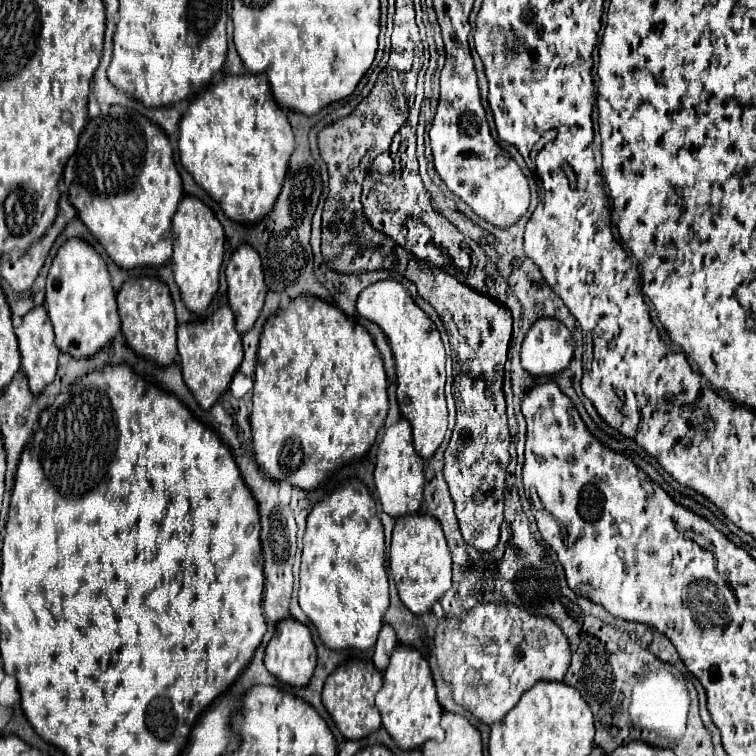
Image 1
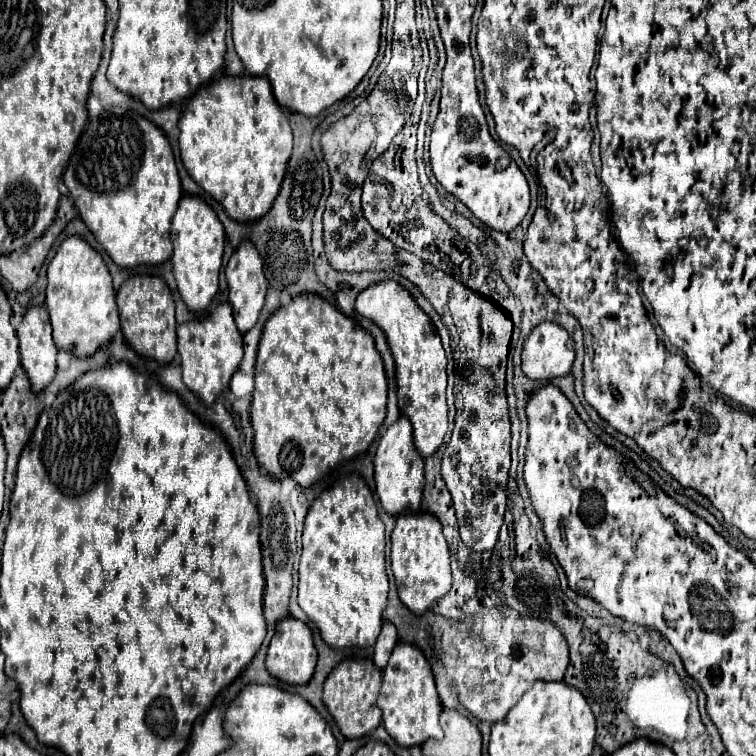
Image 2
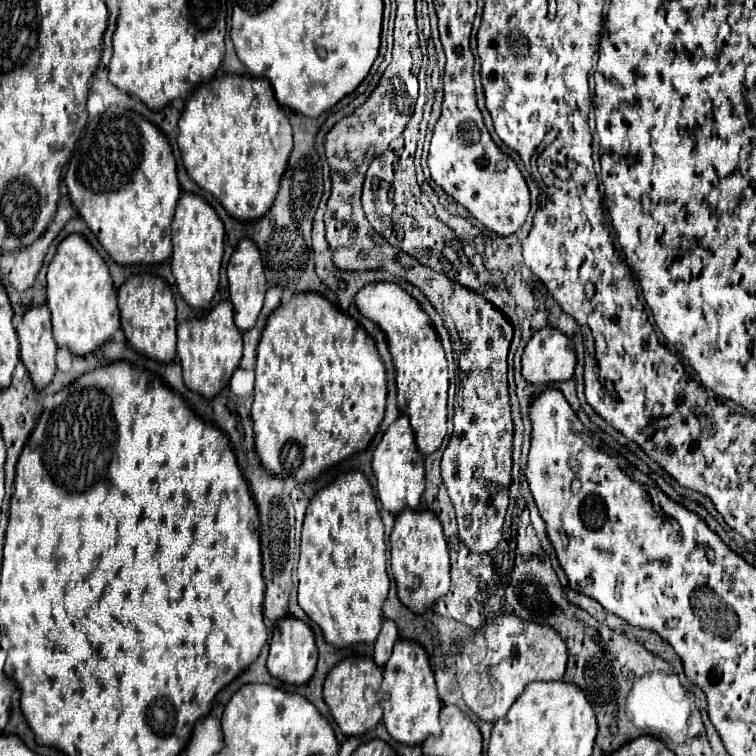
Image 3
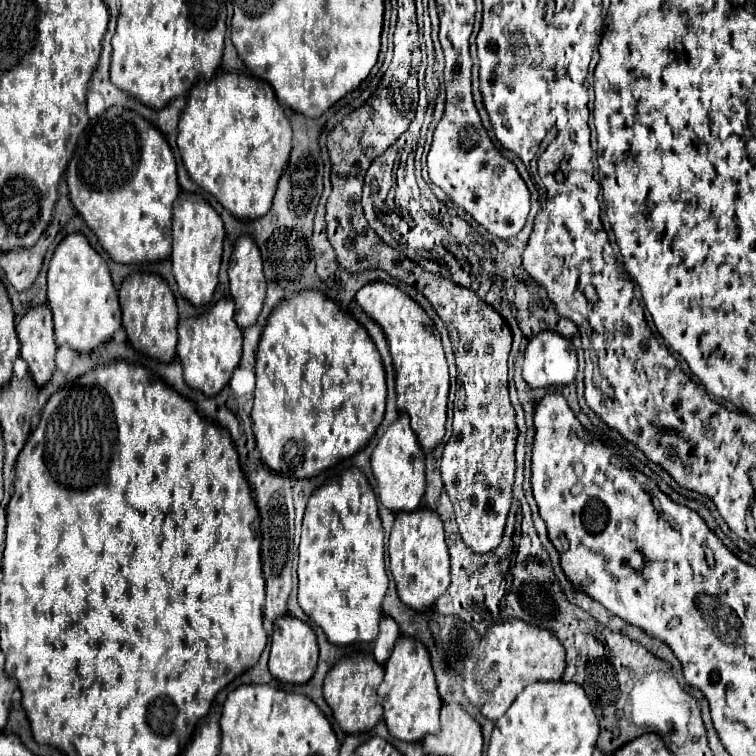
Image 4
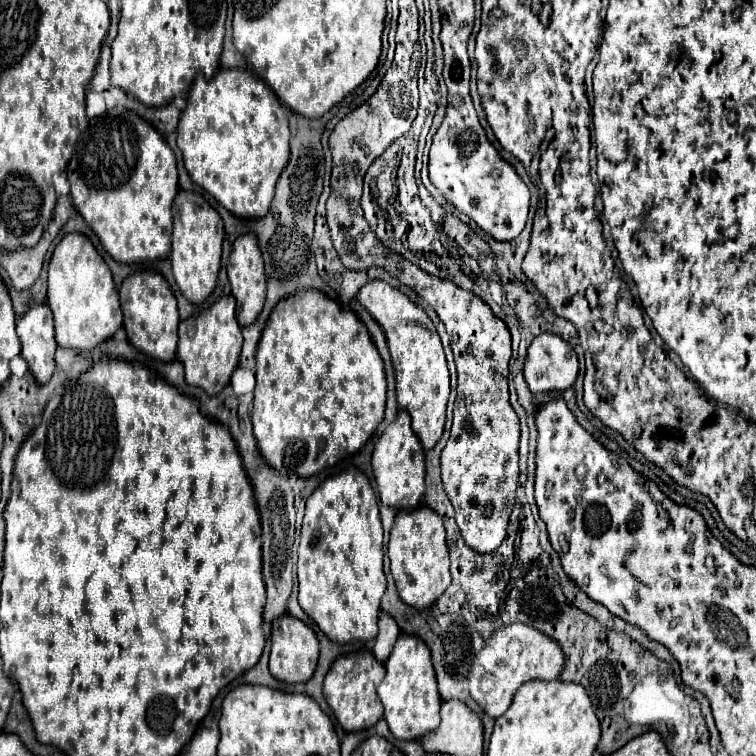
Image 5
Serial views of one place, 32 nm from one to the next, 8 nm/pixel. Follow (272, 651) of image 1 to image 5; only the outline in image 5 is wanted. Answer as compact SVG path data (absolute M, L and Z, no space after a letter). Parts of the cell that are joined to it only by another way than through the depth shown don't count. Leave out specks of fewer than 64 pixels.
M284 614L274 620L272 624L272 652L270 652L270 674L282 682L296 684L296 682L308 682L316 670L318 664L318 638L310 626L306 626L302 620Z

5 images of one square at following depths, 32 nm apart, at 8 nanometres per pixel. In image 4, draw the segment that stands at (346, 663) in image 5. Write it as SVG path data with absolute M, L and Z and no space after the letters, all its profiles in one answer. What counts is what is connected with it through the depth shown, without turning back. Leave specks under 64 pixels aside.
M366 654L342 658L326 674L324 700L332 708L332 716L336 718L336 722L346 734L360 734L360 732L372 730L382 720L382 708L376 694L376 688L380 686L382 678L384 678L384 668L376 664L372 656L366 656Z

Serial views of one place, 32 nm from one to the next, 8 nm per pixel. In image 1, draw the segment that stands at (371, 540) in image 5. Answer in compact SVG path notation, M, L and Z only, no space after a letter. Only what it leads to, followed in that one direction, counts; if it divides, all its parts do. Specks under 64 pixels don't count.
M350 480L318 502L308 514L302 566L300 566L300 592L298 602L306 616L318 630L320 640L330 650L358 648L368 650L376 644L376 636L382 628L384 612L388 610L388 576L386 576L386 550L384 550L384 528L376 516L376 502L362 480Z

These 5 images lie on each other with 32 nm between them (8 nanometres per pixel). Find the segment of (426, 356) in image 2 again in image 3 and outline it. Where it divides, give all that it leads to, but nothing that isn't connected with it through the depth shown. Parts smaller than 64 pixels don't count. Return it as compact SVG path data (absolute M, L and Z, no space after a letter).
M376 282L364 286L356 294L356 308L362 316L376 322L386 334L396 366L398 408L410 418L420 452L424 452L424 456L436 452L446 436L448 364L432 320L420 308L420 304L394 282Z

